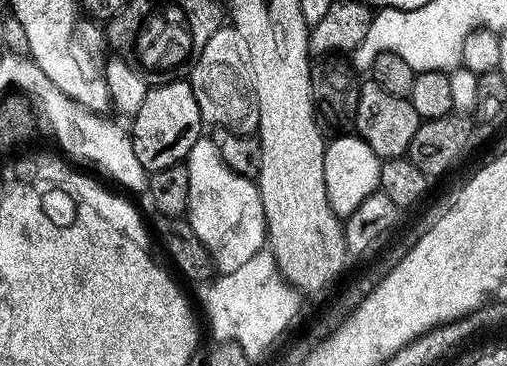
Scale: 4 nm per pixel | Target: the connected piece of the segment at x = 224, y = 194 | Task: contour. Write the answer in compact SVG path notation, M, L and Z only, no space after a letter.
M200 137L193 149L189 149L185 166L189 173L189 205L185 218L211 255L212 264L222 274L233 273L264 250L267 243L267 218L258 186L233 173L221 161L215 143L209 137Z

